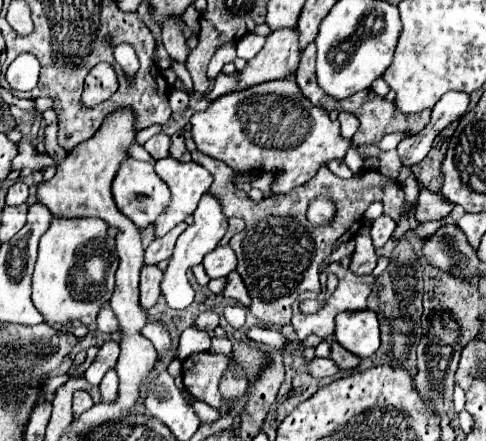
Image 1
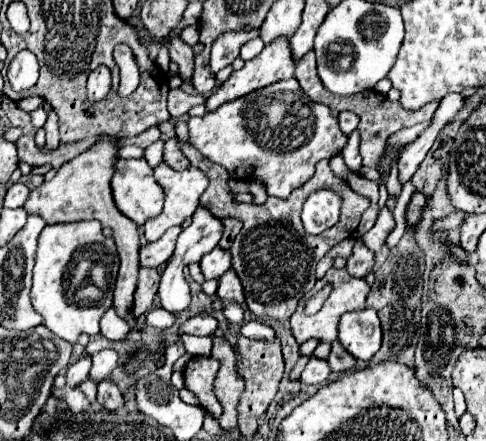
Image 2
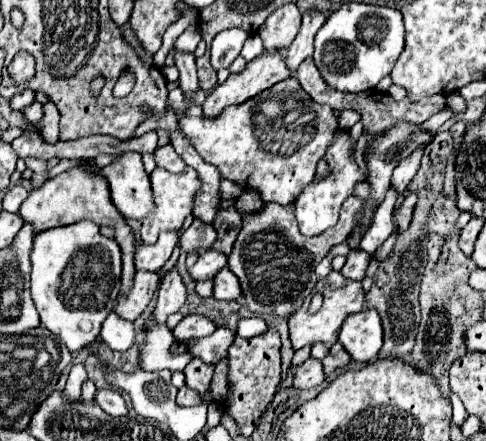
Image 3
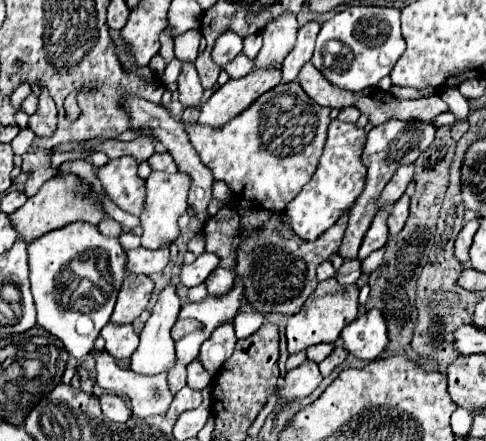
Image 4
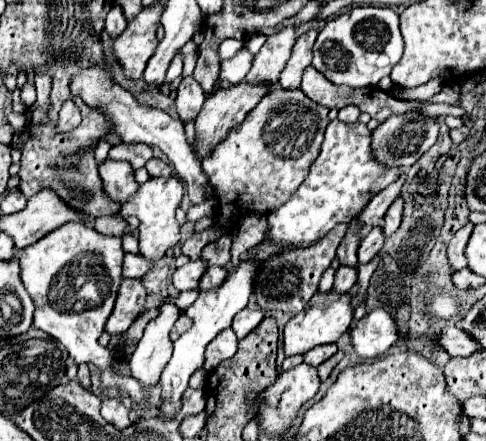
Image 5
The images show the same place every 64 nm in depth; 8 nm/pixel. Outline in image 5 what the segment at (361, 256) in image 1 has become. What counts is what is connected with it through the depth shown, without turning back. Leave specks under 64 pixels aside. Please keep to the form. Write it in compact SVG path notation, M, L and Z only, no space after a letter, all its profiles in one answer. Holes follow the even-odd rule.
M340 266L336 270L336 280L334 280L334 290L336 292L348 292L354 282L358 278L358 270L356 268L348 268L348 266Z

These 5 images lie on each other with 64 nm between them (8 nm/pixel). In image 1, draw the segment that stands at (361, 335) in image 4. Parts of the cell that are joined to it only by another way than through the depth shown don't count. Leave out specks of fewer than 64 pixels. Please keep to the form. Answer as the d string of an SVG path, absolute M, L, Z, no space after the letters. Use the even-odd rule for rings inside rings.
M372 310L342 312L336 316L336 340L360 358L372 356L380 346L378 318Z

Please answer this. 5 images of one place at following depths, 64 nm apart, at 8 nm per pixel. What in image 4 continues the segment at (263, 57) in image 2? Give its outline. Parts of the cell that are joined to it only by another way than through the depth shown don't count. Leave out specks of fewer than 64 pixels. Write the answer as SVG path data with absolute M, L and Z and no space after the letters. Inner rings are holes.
M252 70L248 76L238 80L228 80L224 86L220 86L200 108L198 124L210 126L210 128L222 128L244 112L258 96L272 90L276 84L280 84L280 70Z

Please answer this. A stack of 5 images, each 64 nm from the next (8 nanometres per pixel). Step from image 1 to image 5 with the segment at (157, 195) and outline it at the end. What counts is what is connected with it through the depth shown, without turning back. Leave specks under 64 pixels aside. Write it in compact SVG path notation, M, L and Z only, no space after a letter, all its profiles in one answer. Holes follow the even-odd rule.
M106 158L98 168L100 168L100 178L104 182L104 190L112 200L124 204L138 190L134 182L134 170L128 162Z

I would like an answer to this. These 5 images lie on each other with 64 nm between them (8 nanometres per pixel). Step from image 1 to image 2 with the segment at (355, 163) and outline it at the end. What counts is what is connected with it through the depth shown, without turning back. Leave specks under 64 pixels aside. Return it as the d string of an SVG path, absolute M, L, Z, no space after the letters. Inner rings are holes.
M355 129L348 137L348 142L342 150L342 157L345 164L353 171L359 173L362 166L362 158L359 152L360 136L358 129Z

